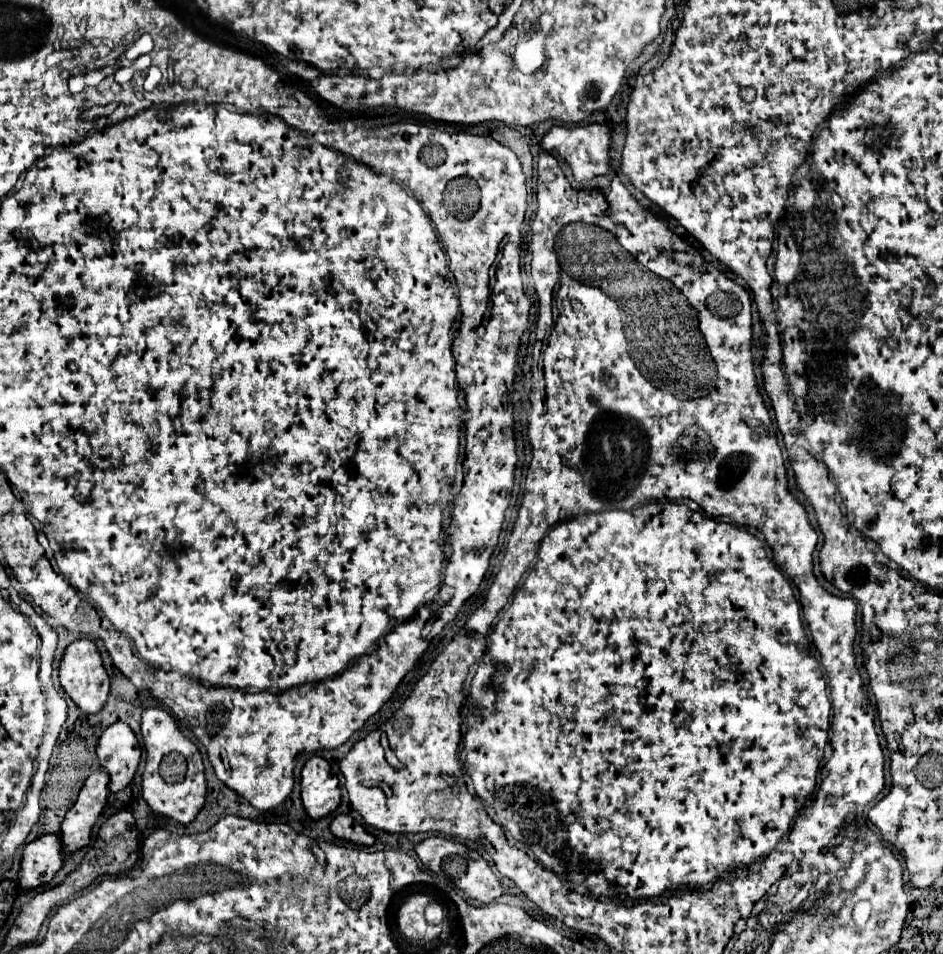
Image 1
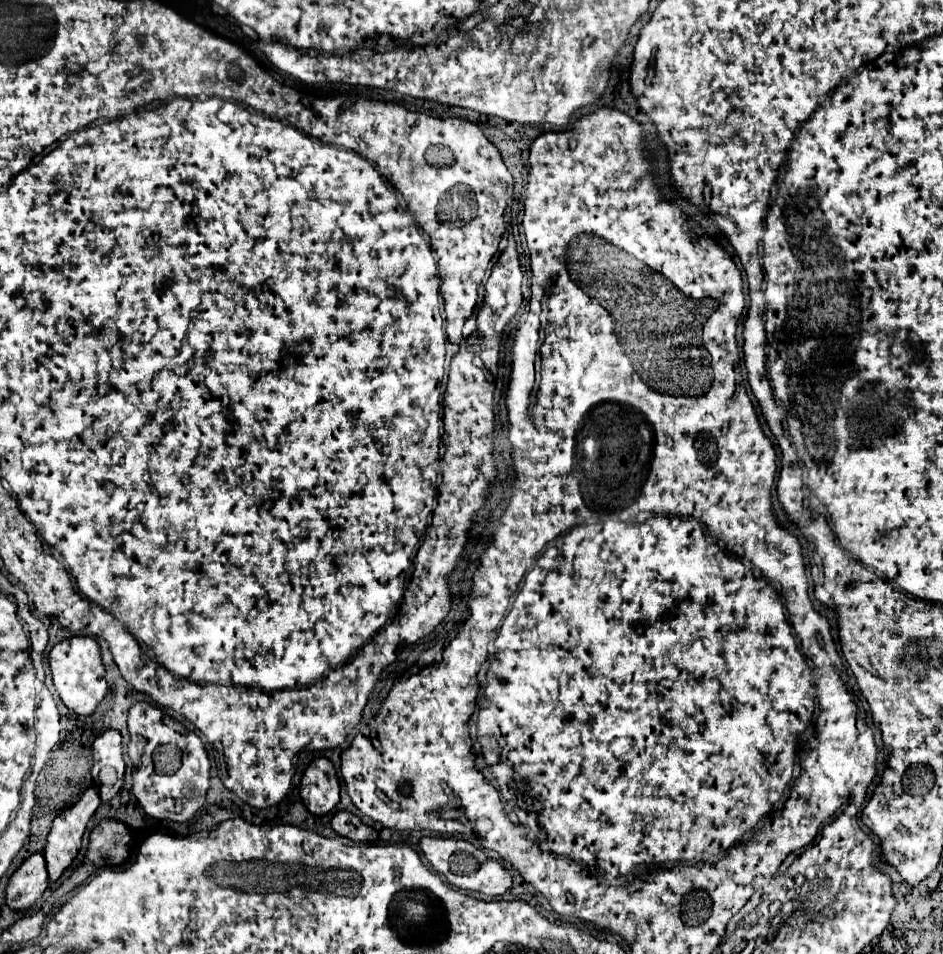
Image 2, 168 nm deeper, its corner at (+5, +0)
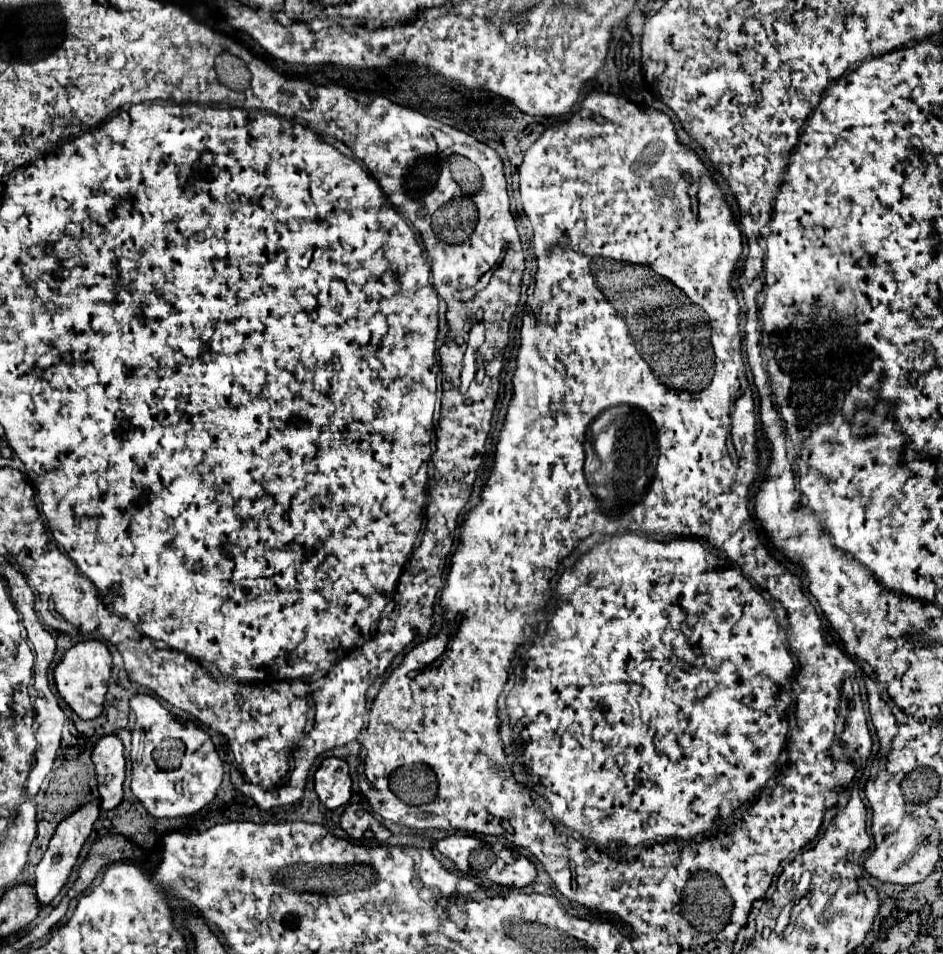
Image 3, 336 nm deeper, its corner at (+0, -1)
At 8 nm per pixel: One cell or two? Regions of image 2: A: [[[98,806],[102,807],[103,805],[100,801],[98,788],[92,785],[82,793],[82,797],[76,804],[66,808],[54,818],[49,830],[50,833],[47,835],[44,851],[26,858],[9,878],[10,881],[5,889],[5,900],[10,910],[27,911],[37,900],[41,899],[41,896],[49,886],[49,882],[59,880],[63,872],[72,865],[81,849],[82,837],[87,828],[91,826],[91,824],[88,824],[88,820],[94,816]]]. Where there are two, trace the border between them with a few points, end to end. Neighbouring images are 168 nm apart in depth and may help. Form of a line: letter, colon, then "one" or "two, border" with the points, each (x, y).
A: two, border (40, 853), (43, 855), (49, 881)

